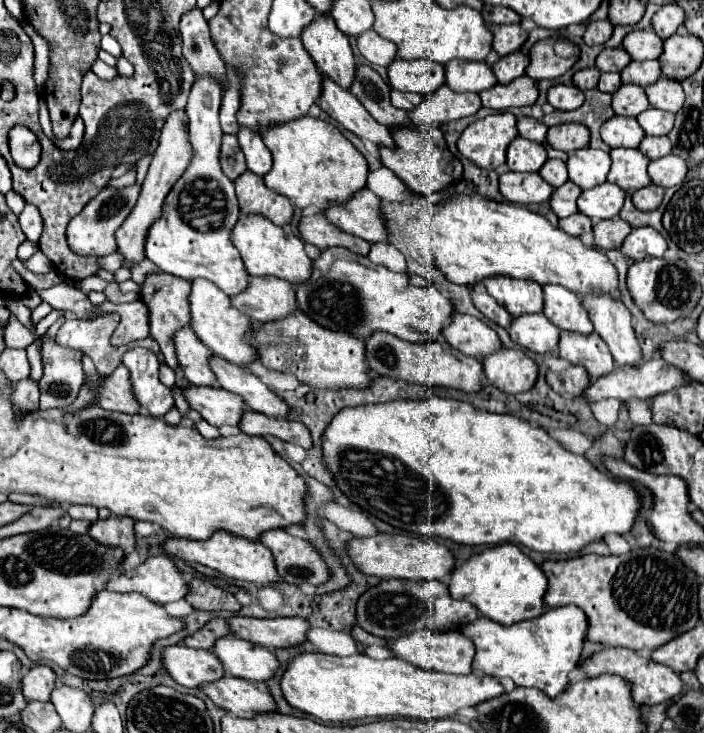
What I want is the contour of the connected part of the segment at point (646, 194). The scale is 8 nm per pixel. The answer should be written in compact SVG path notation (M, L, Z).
M650 184L650 186L644 186L632 194L632 204L638 210L654 210L660 206L662 196L664 196L664 188Z

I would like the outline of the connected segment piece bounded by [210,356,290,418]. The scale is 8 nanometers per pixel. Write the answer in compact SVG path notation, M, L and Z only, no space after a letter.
M218 356L210 358L210 366L218 378L218 384L224 390L242 396L244 402L248 404L248 408L252 408L254 412L262 412L262 414L274 416L274 418L288 416L288 412L290 412L288 404L276 392L272 392L266 384L262 384L254 374L250 374L250 372L242 370L240 366L234 366Z

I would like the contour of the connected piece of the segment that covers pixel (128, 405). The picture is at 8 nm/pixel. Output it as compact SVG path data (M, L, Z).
M84 356L84 374L96 384L96 400L98 406L104 410L114 410L114 412L124 412L124 414L138 414L140 412L140 402L134 398L132 392L132 382L130 382L130 372L124 364L120 364L112 376L100 378L94 372L94 364L88 356Z

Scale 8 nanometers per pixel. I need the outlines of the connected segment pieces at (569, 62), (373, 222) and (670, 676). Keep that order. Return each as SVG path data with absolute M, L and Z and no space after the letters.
M546 38L546 40L536 42L530 48L530 64L526 68L526 74L530 78L534 78L534 80L558 78L574 66L574 62L580 56L580 50L576 48L576 52L572 56L564 58L554 52L554 44L556 44L556 38Z
M368 188L356 192L350 202L344 206L334 206L324 212L332 224L360 236L366 242L384 242L388 244L388 226L382 216L382 200L372 194Z
M604 648L604 650L596 652L590 660L582 662L580 666L582 666L582 670L584 670L590 678L602 676L602 674L622 676L624 680L628 680L628 682L632 684L634 702L638 702L640 706L642 706L642 704L654 706L654 704L672 700L672 698L676 698L676 696L682 694L682 678L680 678L678 672L674 672L670 666L664 666L664 664L658 664L658 662L654 662L654 660L650 660L650 658L640 656L640 654L636 654L634 650Z

